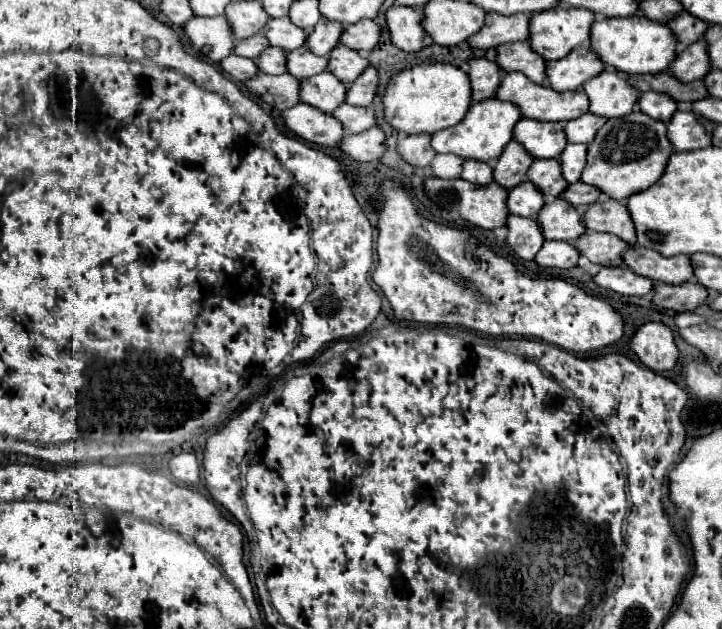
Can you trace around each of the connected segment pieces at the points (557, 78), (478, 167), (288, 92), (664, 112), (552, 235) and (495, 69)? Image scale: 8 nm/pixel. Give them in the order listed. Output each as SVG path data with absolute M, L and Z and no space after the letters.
M588 44L578 46L572 50L566 58L546 62L546 74L550 88L556 92L566 92L566 90L580 90L588 78L596 78L600 70L606 66L600 62L600 56L592 52Z
M466 160L460 176L468 182L474 182L474 184L488 184L488 182L492 182L492 166L486 162Z
M260 72L246 82L246 88L278 110L286 110L300 104L300 80L292 78L292 74L270 76Z
M656 92L642 94L638 100L638 106L644 114L648 114L650 118L660 120L664 124L668 124L672 114L676 112L674 98L668 98L668 94L656 94Z
M556 198L550 204L544 204L544 208L538 214L538 222L542 226L542 232L546 240L562 240L562 242L574 242L574 238L584 230L584 224L580 222L582 212L576 210L576 206L568 206L564 198Z
M472 58L468 64L470 64L468 76L472 82L472 100L480 102L480 100L492 98L498 90L500 78L504 76L500 66L496 66L496 62L490 62L484 58Z

